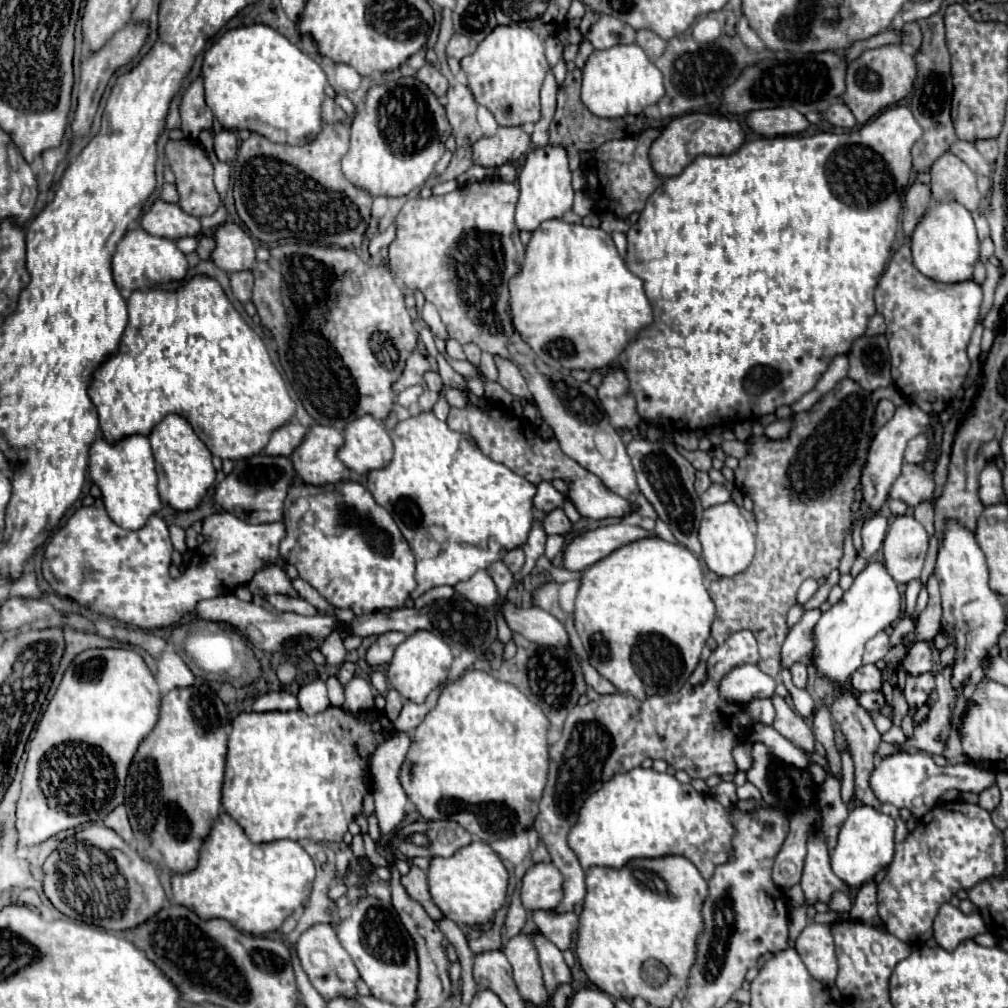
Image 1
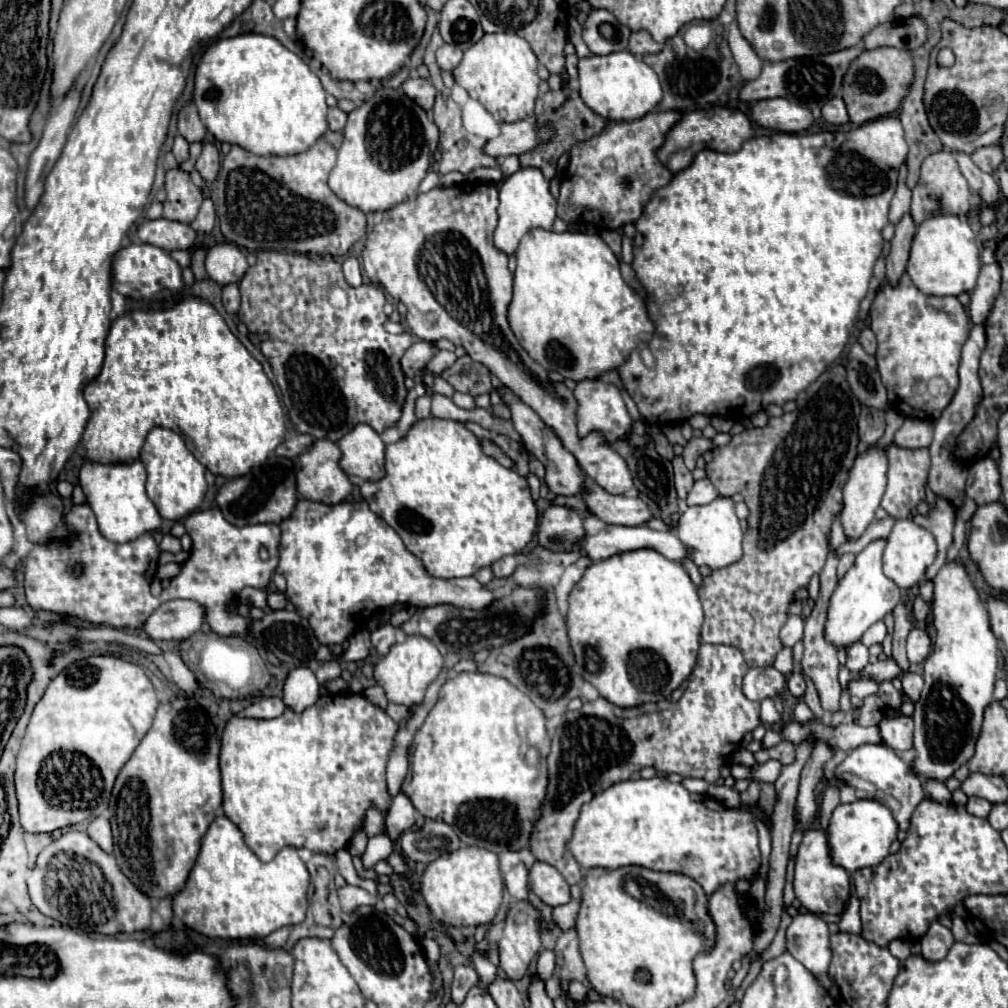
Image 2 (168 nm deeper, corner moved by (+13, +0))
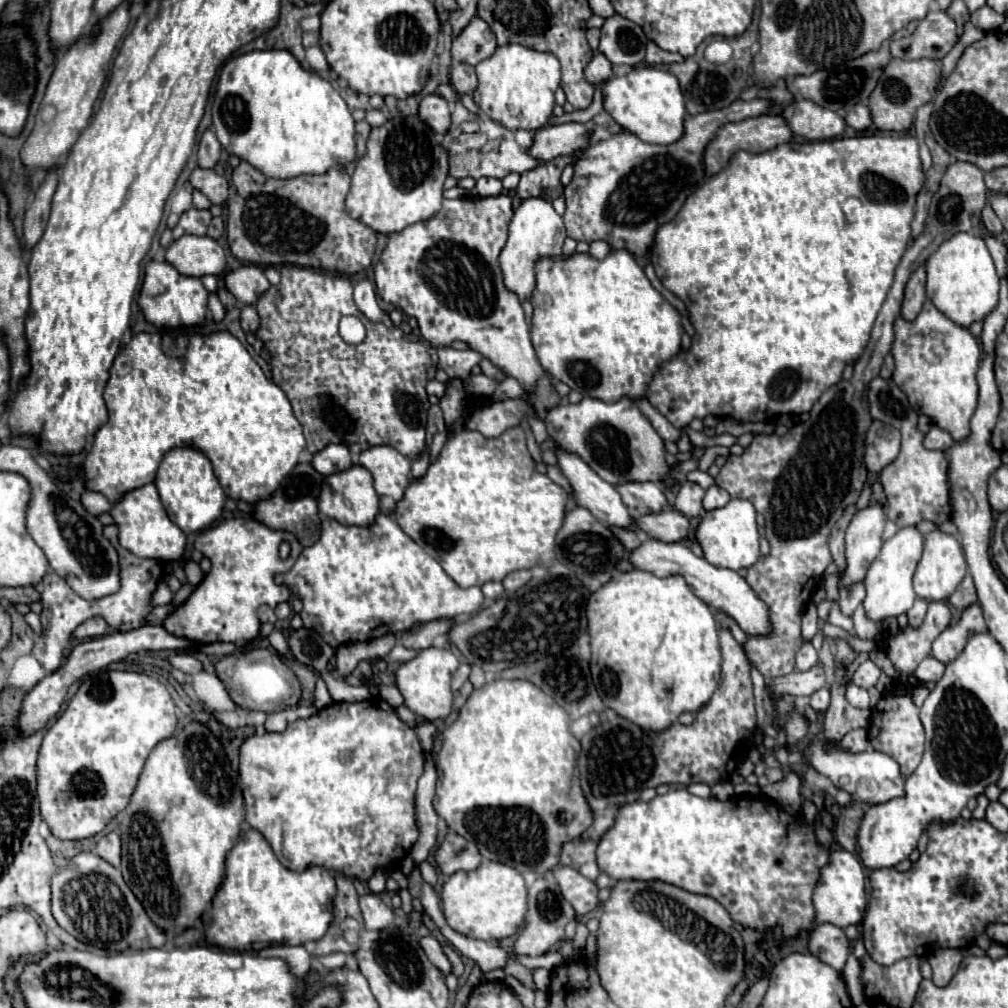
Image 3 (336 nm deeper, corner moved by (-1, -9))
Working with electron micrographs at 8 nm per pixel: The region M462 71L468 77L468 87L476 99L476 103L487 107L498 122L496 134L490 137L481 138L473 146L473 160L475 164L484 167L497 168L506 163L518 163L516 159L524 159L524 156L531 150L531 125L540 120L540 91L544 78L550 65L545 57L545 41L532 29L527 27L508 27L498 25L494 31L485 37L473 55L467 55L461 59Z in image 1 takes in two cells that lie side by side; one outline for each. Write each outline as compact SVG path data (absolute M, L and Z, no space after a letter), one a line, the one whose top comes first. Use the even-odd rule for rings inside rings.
M498 25L485 37L473 55L461 59L462 71L468 77L468 87L476 99L476 103L487 107L494 115L498 126L521 127L531 126L540 120L540 91L550 65L545 57L545 41L532 29L527 27L508 27Z
M499 126L496 134L481 138L473 146L475 164L497 168L506 163L518 163L531 150L531 127Z

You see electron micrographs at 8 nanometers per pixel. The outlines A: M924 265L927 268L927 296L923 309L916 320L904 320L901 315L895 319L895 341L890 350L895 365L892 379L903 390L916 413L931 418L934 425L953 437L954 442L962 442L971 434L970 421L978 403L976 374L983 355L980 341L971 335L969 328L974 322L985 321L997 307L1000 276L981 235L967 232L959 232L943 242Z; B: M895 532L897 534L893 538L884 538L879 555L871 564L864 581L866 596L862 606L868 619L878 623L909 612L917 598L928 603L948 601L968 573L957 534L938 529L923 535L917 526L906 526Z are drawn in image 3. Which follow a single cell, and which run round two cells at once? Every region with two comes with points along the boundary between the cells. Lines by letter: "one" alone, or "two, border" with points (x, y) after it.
A: two, border (926, 299), (957, 325), (968, 329)
B: two, border (924, 535), (921, 556), (912, 575), (912, 585), (918, 597)

